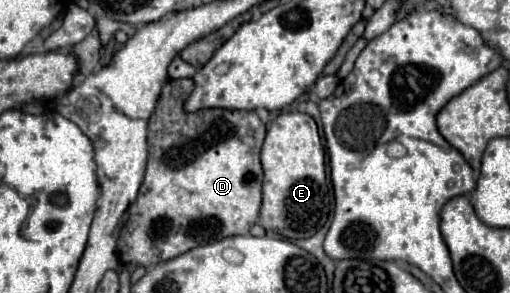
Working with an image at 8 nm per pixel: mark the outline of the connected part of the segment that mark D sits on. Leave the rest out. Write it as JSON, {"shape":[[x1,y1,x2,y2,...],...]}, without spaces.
{"shape":[[190,78,168,80,156,102,156,110,148,120,148,166,140,186,132,214,118,236,116,254,122,264,154,266,172,260,196,246,212,244,228,236,246,234,260,212,262,204,262,166,260,148,264,142,266,126,256,112,210,108,200,112,184,112,182,102,192,92]]}

